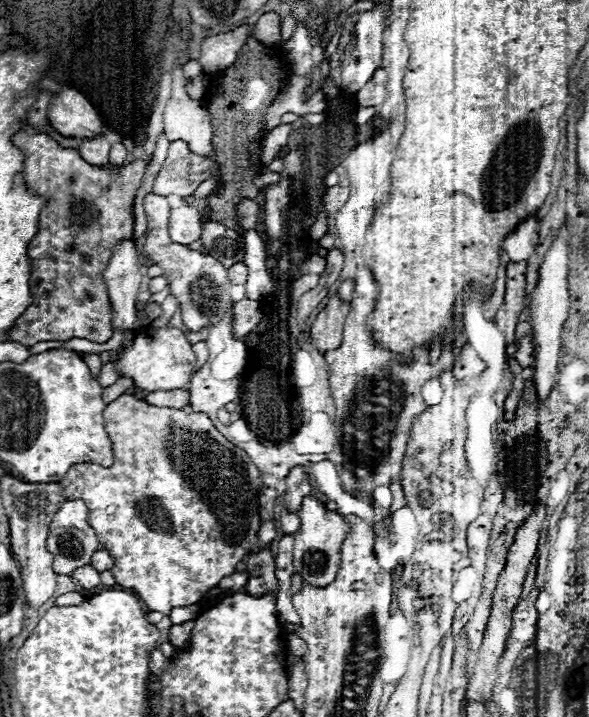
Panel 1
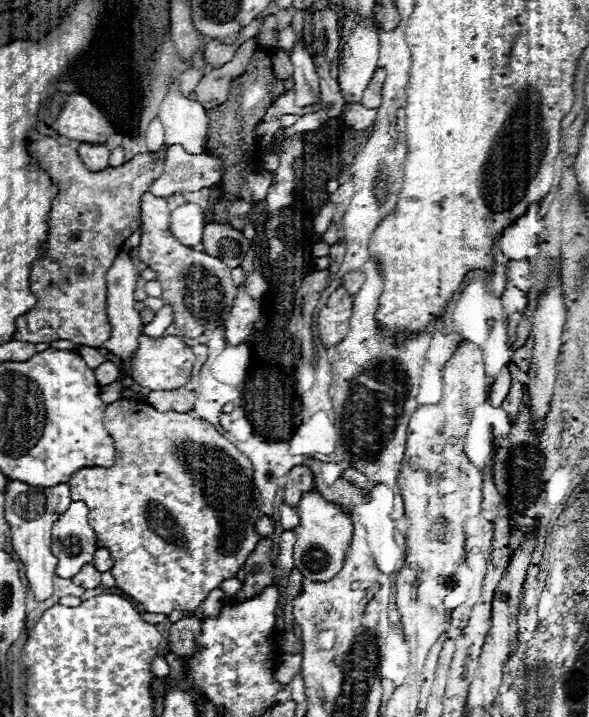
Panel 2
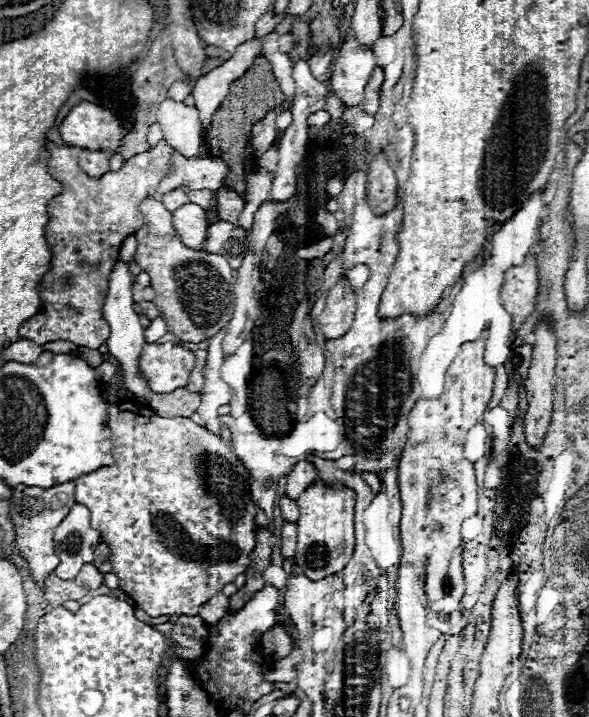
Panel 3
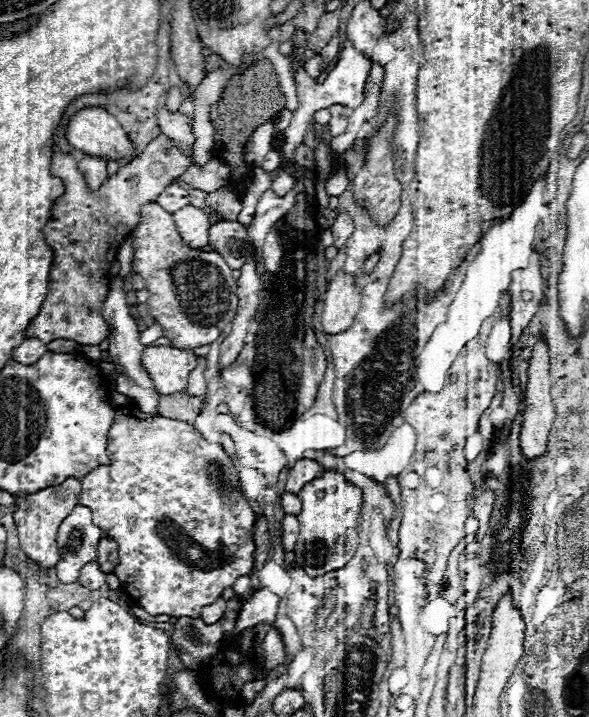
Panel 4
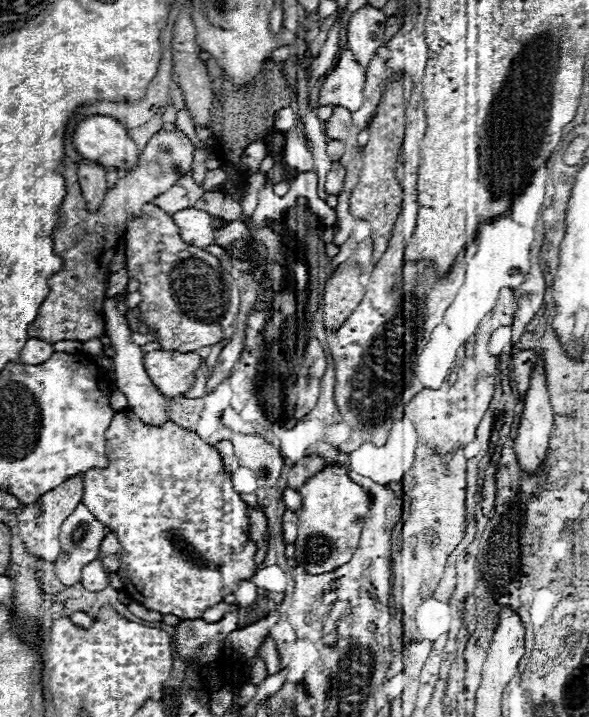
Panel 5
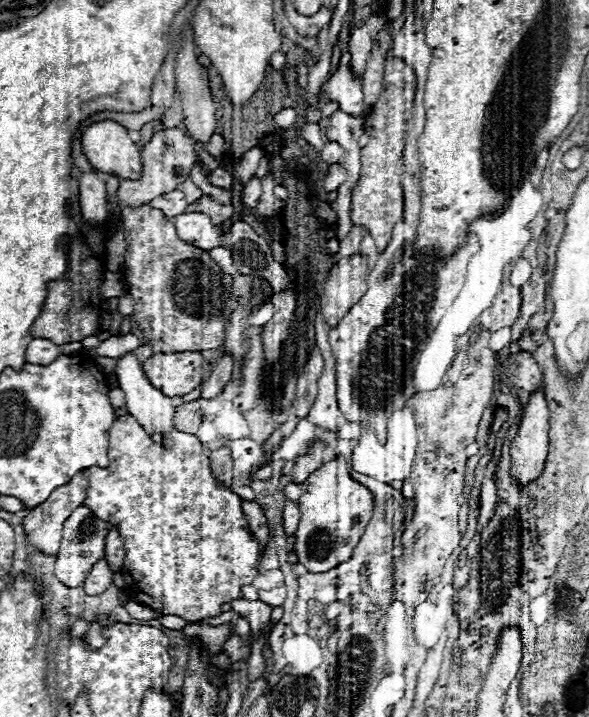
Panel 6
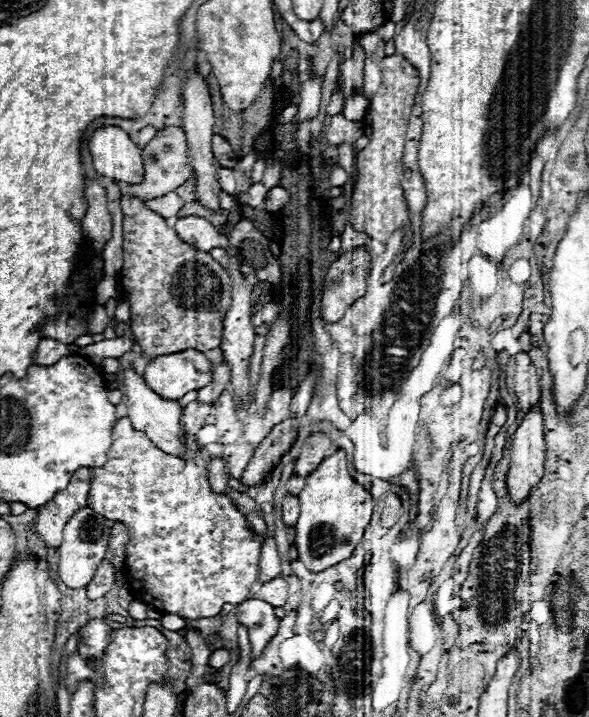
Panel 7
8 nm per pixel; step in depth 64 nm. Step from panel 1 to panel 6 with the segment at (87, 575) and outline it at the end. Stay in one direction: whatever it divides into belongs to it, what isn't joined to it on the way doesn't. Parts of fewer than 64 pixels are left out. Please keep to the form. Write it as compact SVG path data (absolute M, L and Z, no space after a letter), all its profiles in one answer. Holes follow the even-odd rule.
M98 560L90 568L90 572L88 572L88 576L86 576L84 584L82 584L86 594L102 594L102 592L106 592L112 586L112 574L114 572L108 570L106 560Z

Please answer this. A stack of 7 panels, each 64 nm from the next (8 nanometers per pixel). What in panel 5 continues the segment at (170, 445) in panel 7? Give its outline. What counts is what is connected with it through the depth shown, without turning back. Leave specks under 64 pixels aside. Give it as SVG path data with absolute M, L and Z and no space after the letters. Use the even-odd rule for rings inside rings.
M116 296L106 298L104 320L106 320L106 334L110 336L110 342L112 342L112 348L114 348L112 364L114 364L114 372L116 372L118 390L128 398L130 410L136 412L140 416L140 420L144 420L146 424L164 424L164 420L170 420L168 414L166 414L166 398L158 392L158 388L152 384L152 380L148 378L148 374L144 370L142 348L132 342L132 330L128 326L124 310L116 302Z

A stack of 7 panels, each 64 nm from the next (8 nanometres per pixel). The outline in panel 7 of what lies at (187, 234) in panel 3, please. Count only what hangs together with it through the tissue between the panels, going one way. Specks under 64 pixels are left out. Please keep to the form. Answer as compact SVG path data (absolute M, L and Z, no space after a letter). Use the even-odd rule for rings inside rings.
M184 216L174 222L174 228L178 236L192 244L194 248L202 252L210 252L212 248L220 246L220 232L216 226L212 226L206 218L200 216Z

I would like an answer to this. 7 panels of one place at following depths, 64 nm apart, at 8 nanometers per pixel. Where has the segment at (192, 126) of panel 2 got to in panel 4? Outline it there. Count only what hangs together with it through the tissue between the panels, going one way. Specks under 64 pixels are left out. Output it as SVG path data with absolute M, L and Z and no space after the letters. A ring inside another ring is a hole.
M166 106L158 110L160 132L166 134L184 154L192 154L194 150L194 134L190 126L190 118L182 112L170 112Z

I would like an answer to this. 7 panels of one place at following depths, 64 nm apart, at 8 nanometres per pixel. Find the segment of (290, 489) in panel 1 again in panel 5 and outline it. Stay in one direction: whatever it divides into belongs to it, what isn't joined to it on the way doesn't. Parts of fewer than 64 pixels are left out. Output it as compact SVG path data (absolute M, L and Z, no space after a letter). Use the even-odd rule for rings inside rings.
M306 456L296 462L296 466L290 470L288 476L288 488L298 490L306 480L310 480L314 474L324 470L324 460L320 456Z

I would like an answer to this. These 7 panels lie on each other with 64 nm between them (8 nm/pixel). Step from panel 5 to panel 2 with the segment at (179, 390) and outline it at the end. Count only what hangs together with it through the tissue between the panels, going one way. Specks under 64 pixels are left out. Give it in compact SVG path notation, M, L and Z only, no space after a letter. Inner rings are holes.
M142 334L140 340L138 340L136 352L128 360L126 372L132 374L134 382L142 388L176 390L176 388L182 388L190 380L192 364L194 364L194 352L192 352L190 346L184 344L184 340L180 336L164 334L164 336L158 336L158 338L150 338L150 336Z

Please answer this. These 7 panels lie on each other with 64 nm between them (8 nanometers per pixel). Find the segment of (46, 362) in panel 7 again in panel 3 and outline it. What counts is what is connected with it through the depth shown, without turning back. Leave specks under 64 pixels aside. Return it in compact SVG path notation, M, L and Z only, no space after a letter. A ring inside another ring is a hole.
M18 340L2 350L2 360L16 360L16 362L28 364L28 362L36 360L36 356L40 356L40 352L42 352L40 344L36 344L32 340Z

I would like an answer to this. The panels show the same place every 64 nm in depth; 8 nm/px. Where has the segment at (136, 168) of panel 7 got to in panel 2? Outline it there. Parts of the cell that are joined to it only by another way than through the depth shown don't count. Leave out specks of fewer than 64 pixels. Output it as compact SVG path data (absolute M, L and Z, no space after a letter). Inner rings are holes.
M68 94L64 106L52 122L52 128L70 140L104 144L110 134L116 134L108 118L82 94Z

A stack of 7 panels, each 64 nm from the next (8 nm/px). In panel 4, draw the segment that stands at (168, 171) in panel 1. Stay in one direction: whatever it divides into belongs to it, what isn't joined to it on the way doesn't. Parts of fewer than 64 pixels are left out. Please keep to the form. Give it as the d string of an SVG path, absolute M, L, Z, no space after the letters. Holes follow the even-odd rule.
M210 160L204 166L192 164L174 182L188 182L192 188L214 192L226 186L226 164L222 164L220 160Z

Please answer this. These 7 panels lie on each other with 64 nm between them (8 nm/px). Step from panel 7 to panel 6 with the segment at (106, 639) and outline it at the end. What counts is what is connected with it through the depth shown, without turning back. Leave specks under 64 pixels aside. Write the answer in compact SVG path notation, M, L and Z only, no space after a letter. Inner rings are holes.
M92 622L92 624L90 624L90 630L88 630L88 634L86 634L90 648L100 648L100 646L104 646L104 638L100 636L100 628L102 628L102 626L100 626L98 622Z

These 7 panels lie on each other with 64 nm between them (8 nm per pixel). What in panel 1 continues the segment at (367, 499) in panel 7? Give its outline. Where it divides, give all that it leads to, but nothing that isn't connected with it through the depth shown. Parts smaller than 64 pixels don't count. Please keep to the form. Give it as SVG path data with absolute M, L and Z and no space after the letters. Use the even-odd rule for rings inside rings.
M312 496L304 498L298 518L300 518L300 530L294 534L294 540L296 540L294 570L298 570L296 574L300 574L302 580L308 582L310 586L318 586L318 588L328 586L336 578L336 572L340 566L340 544L350 526L344 522L340 514L326 510L326 506Z

